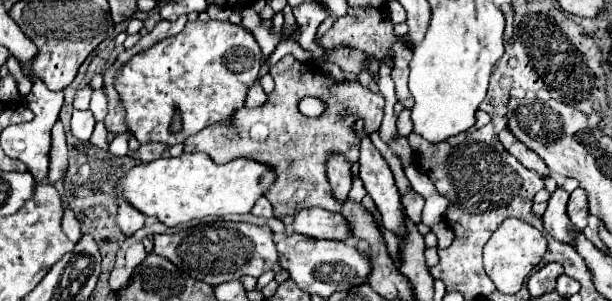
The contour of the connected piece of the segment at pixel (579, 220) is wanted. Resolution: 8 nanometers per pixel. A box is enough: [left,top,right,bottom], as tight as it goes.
[568,188,588,230]

